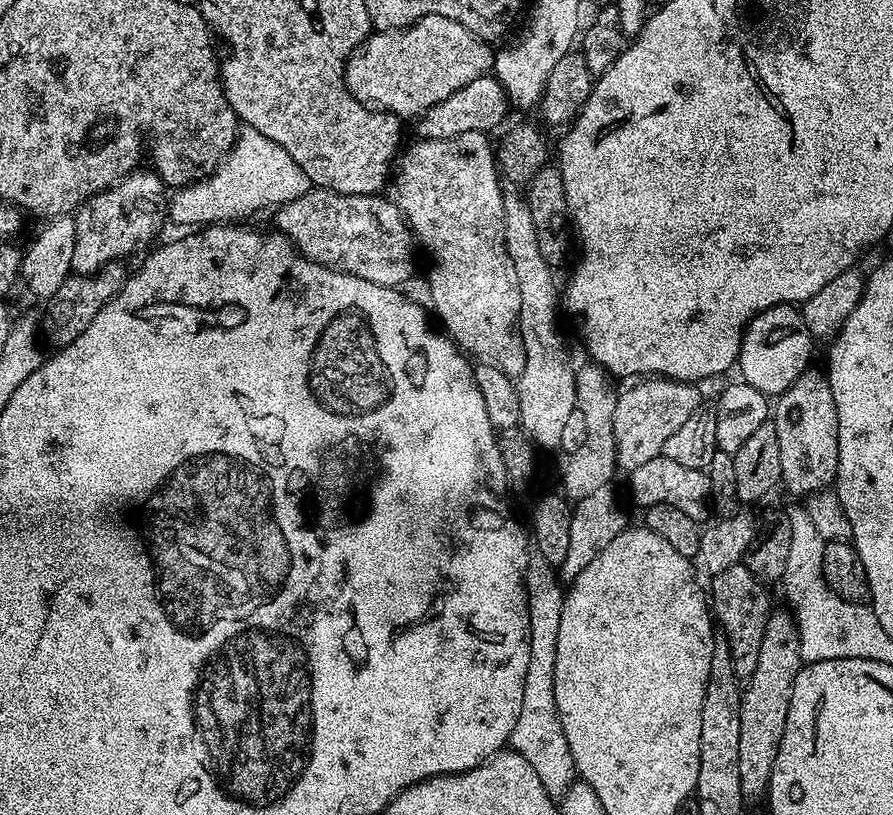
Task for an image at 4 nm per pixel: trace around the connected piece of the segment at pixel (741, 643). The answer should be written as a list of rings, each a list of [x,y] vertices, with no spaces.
[[[741,562],[722,570],[717,576],[711,577],[712,596],[710,595],[710,612],[720,623],[722,639],[730,646],[732,665],[737,677],[747,678],[754,674],[754,666],[758,666],[758,650],[762,650],[762,634],[766,634],[766,622],[774,611],[774,605],[768,601],[768,592],[759,578],[750,571],[747,563]]]

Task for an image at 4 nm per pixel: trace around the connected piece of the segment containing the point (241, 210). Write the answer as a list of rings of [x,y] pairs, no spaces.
[[[244,126],[239,129],[227,155],[209,175],[173,191],[176,192],[173,196],[171,193],[166,216],[176,224],[192,224],[188,226],[234,222],[240,218],[238,216],[252,216],[263,208],[271,209],[302,198],[309,187],[310,182],[302,166],[298,166],[298,162],[278,146],[278,142],[270,142],[266,134]]]

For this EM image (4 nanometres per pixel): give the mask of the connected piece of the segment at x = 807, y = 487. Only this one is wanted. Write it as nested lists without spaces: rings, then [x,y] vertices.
[[[815,370],[802,373],[775,401],[774,419],[782,458],[782,488],[793,492],[793,497],[802,498],[798,496],[808,496],[827,484],[829,487],[836,479],[838,466],[838,414],[827,375]]]

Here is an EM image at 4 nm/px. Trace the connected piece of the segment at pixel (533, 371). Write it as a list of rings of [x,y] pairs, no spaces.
[[[527,255],[523,256],[523,258],[521,258],[518,261],[516,269],[518,270],[518,286],[520,287],[520,323],[518,327],[520,330],[520,337],[522,338],[522,346],[524,347],[524,365],[522,366],[522,370],[520,371],[519,376],[515,377],[514,380],[516,386],[516,397],[518,398],[518,414],[520,415],[519,427],[521,429],[524,428],[523,435],[527,437],[527,439],[530,440],[537,449],[541,450],[541,448],[556,448],[560,444],[560,435],[562,435],[563,432],[567,430],[568,423],[571,422],[572,416],[574,420],[574,413],[577,411],[576,406],[577,369],[575,367],[572,368],[572,360],[570,357],[568,357],[568,352],[566,349],[564,349],[564,344],[562,341],[560,341],[559,334],[556,333],[556,314],[550,308],[552,304],[552,296],[550,294],[550,288],[552,286],[553,269],[550,267],[548,261],[545,260],[543,256],[539,256],[538,258],[530,258]]]

